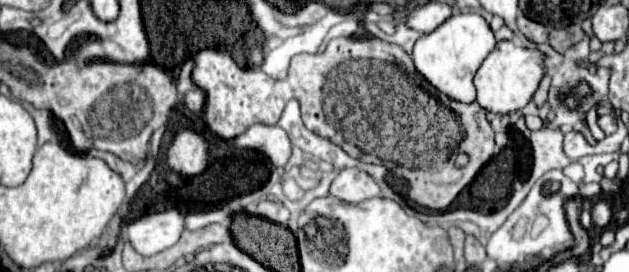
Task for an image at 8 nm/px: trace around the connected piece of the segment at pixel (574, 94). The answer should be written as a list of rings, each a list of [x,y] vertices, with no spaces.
[[[583,79],[583,81],[579,81],[573,89],[569,89],[567,93],[559,93],[559,99],[563,101],[563,105],[565,105],[569,111],[579,111],[581,105],[583,105],[583,101],[585,101],[587,97],[591,97],[591,93],[593,93],[591,85]]]

